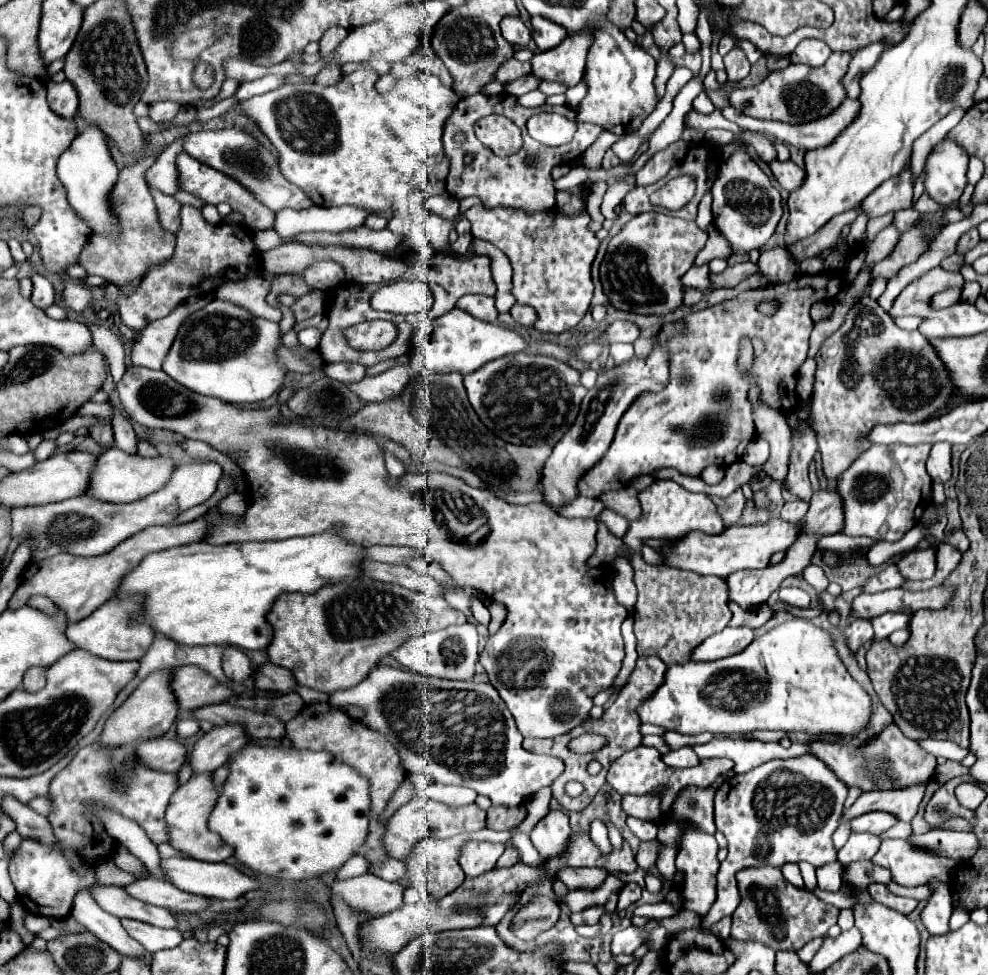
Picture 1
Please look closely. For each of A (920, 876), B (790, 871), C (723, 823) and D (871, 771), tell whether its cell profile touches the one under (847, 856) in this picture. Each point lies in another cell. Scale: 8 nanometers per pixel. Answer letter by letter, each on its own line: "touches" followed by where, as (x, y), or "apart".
A: touches (877, 851)
B: apart
C: touches (836, 857)
D: apart

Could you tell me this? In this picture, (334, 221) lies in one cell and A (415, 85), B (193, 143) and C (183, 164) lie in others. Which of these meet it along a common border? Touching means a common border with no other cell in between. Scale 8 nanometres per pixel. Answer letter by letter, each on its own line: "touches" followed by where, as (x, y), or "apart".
A: touches (342, 205)
B: touches (293, 208)
C: touches (273, 219)

